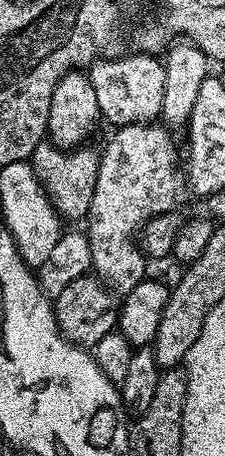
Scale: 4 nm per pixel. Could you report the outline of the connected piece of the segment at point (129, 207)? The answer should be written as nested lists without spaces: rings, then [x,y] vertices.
[[[133,124],[131,126],[121,126],[115,131],[116,135],[108,142],[108,147],[103,147],[100,155],[100,167],[98,168],[98,184],[94,184],[94,200],[88,209],[86,219],[86,233],[90,240],[90,256],[92,257],[92,270],[95,277],[99,278],[109,290],[117,295],[123,296],[130,292],[130,288],[134,288],[134,284],[138,284],[149,273],[149,259],[146,257],[143,249],[138,245],[138,235],[143,231],[144,226],[154,216],[162,216],[169,213],[173,209],[172,206],[176,202],[176,197],[180,194],[180,174],[176,171],[176,146],[172,143],[172,138],[163,130],[163,125],[160,124]]]

